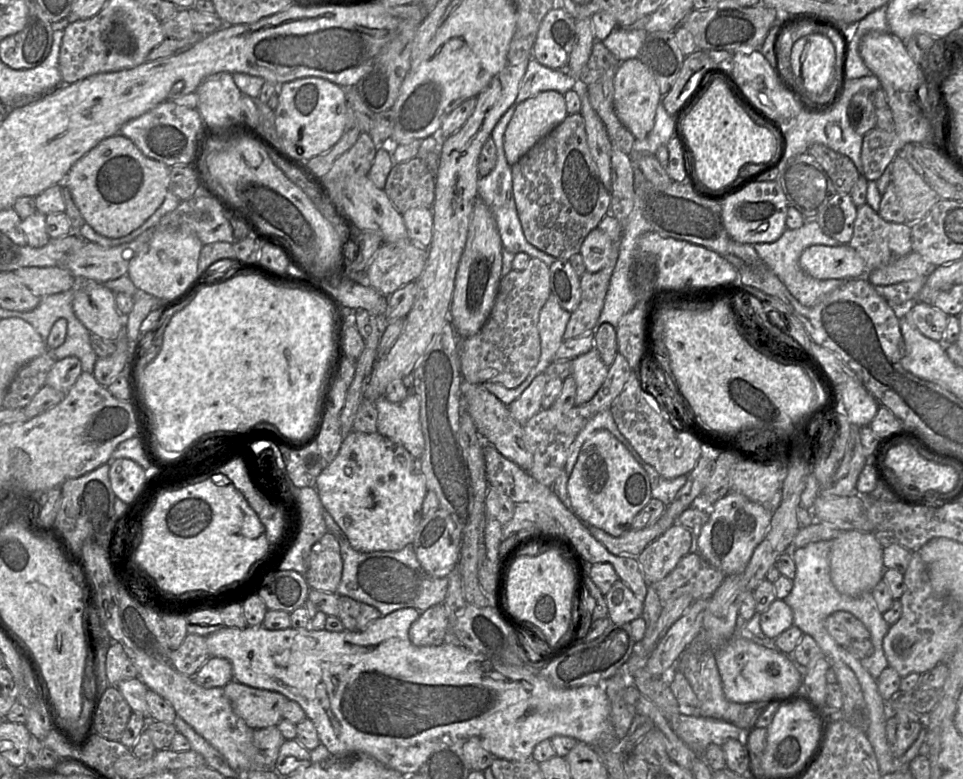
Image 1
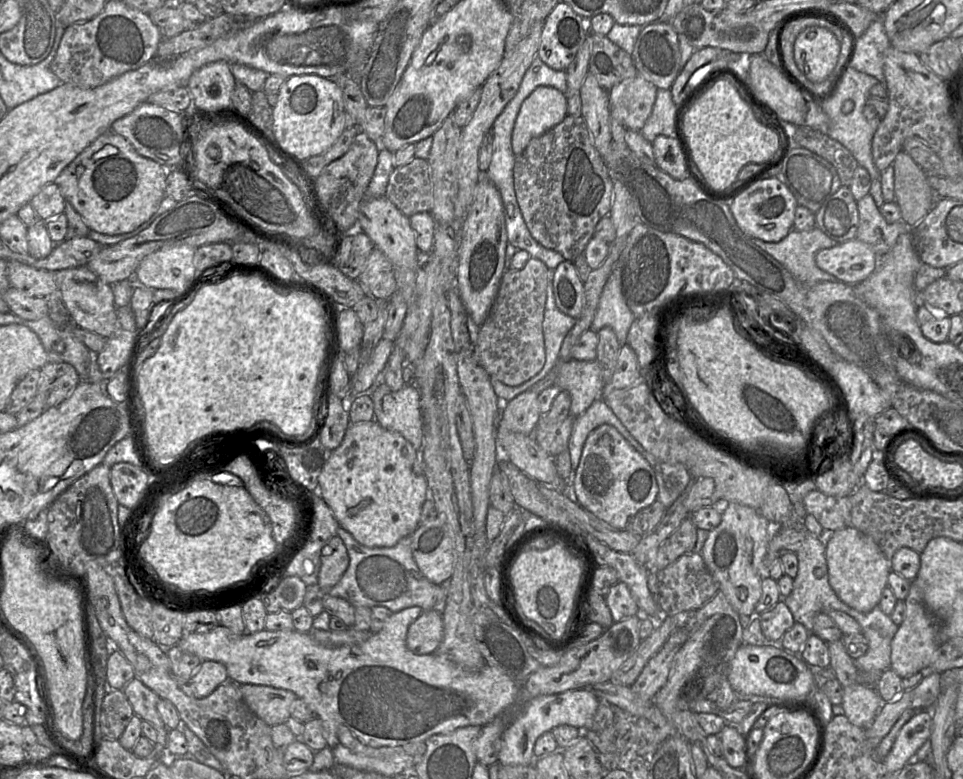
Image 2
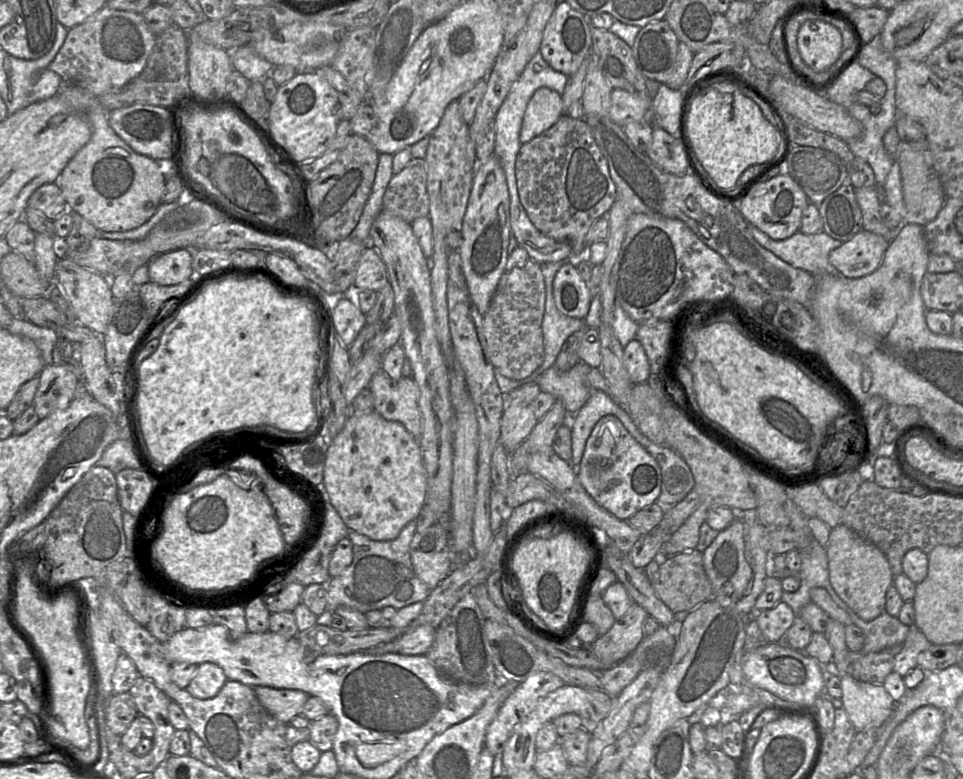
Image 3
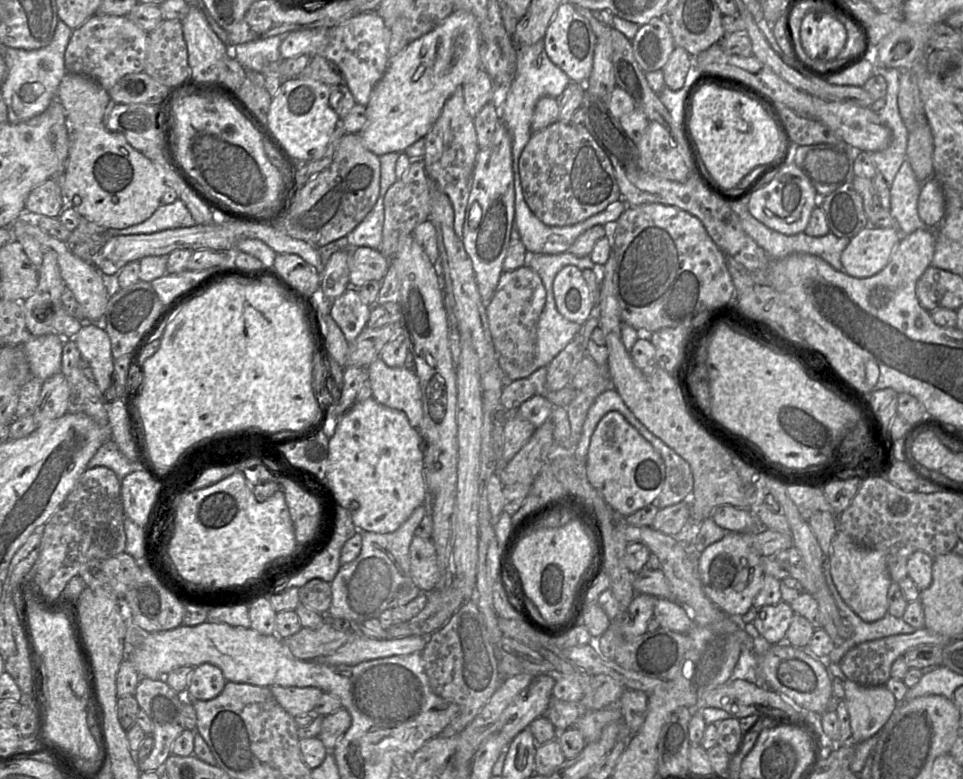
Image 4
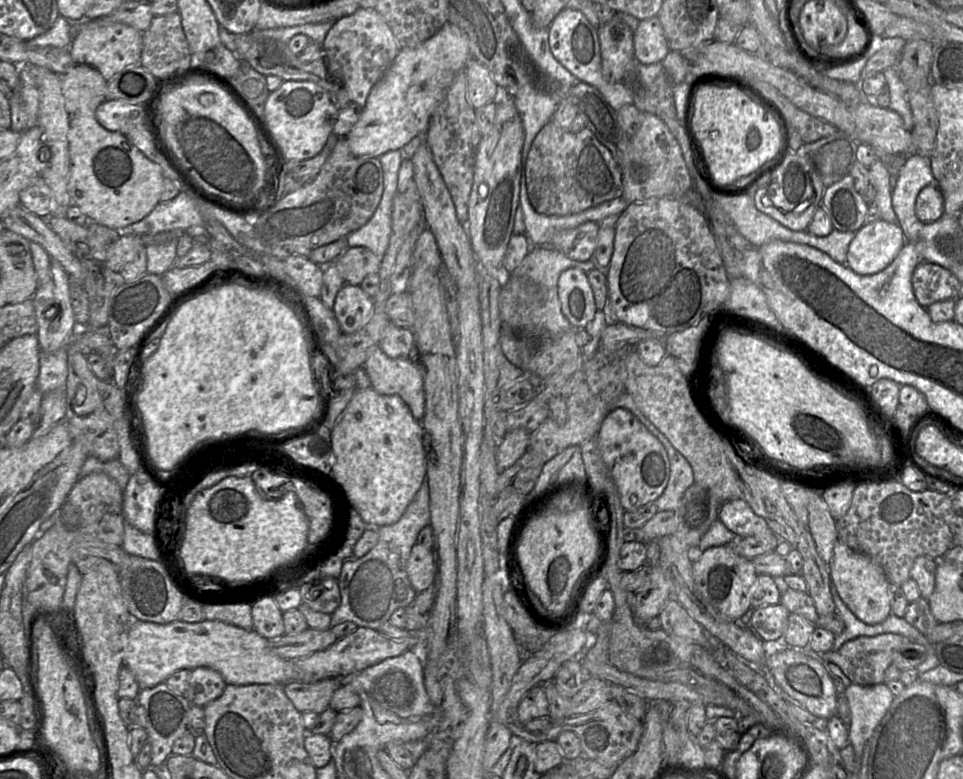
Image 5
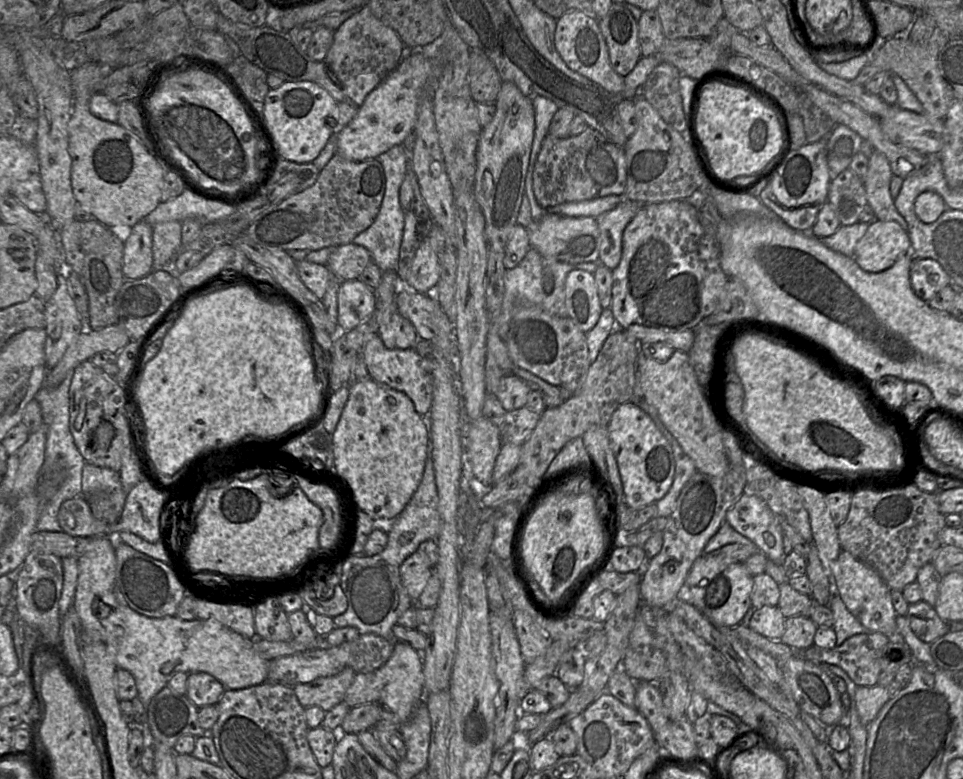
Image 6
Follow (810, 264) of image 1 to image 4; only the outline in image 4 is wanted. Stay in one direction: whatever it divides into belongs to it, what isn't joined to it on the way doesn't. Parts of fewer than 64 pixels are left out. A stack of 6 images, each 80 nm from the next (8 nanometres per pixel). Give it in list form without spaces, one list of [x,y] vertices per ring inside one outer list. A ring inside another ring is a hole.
[[[867,226],[852,237],[841,254],[843,271],[855,278],[868,278],[889,262],[901,239],[895,228]]]

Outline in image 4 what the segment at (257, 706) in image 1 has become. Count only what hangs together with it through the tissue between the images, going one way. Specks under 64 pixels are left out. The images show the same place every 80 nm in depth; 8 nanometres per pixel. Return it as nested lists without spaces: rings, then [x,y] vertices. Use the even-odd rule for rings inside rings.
[[[273,686],[270,690],[276,701],[292,717],[311,713],[324,693],[316,687]]]

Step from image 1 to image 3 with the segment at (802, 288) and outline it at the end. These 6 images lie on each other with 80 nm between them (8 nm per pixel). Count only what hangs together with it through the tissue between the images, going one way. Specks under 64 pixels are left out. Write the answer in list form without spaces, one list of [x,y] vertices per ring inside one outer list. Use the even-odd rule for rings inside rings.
[[[750,225],[753,238],[764,248],[795,268],[812,275],[841,275],[829,262],[829,254],[842,245],[842,241],[822,231],[804,234],[800,231],[785,240],[774,240],[757,227]]]

